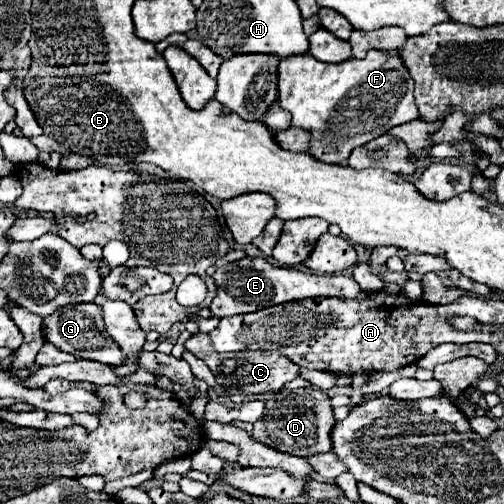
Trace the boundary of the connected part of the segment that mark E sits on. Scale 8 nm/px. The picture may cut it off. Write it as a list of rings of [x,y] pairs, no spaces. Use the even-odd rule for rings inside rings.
[[[244,257],[230,265],[218,267],[214,273],[218,293],[210,305],[214,317],[232,317],[240,313],[252,313],[270,305],[300,301],[308,297],[340,297],[340,299],[356,299],[362,289],[348,275],[318,275],[304,273],[292,267],[276,267],[262,257]]]

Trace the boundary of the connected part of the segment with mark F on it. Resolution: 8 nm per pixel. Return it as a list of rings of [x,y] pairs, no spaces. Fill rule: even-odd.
[[[368,51],[364,59],[346,59],[344,63],[322,63],[310,53],[292,55],[292,59],[282,59],[278,69],[278,101],[280,107],[290,111],[292,125],[308,129],[312,133],[310,155],[324,161],[342,165],[352,149],[384,135],[388,129],[418,119],[414,103],[414,83],[404,69],[404,61],[398,51]]]

